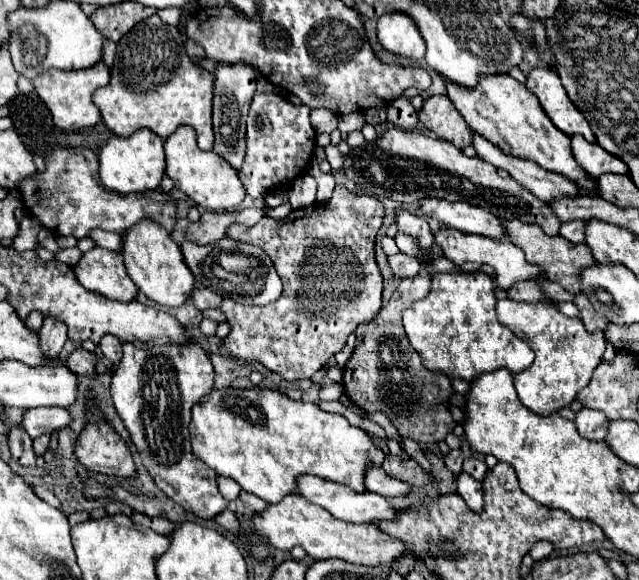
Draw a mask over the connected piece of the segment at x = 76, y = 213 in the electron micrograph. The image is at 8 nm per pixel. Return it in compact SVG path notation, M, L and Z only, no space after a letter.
M58 147L45 157L45 171L43 173L35 173L33 177L25 177L19 183L19 195L23 199L25 211L29 215L35 215L39 219L39 223L53 231L55 235L73 235L75 239L87 237L89 229L107 229L107 231L125 231L131 225L135 225L139 219L153 219L159 221L167 231L173 229L175 223L175 205L173 205L173 197L167 193L155 193L155 191L145 191L145 193L129 193L129 195L121 195L115 191L105 189L99 183L99 177L95 181L95 173L97 173L97 155L91 149L81 149L81 147Z

